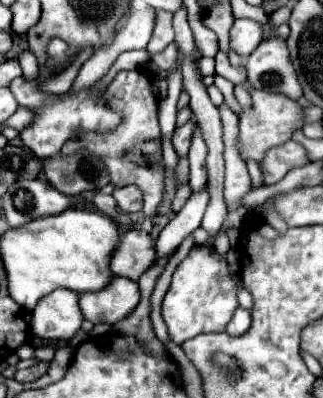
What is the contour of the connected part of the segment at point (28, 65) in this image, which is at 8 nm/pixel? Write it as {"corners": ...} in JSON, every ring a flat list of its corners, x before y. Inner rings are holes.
{"corners":[[31,50,24,51,18,60,22,68,23,78,25,80,37,80,39,64,37,64,37,58,33,55,33,52]]}

